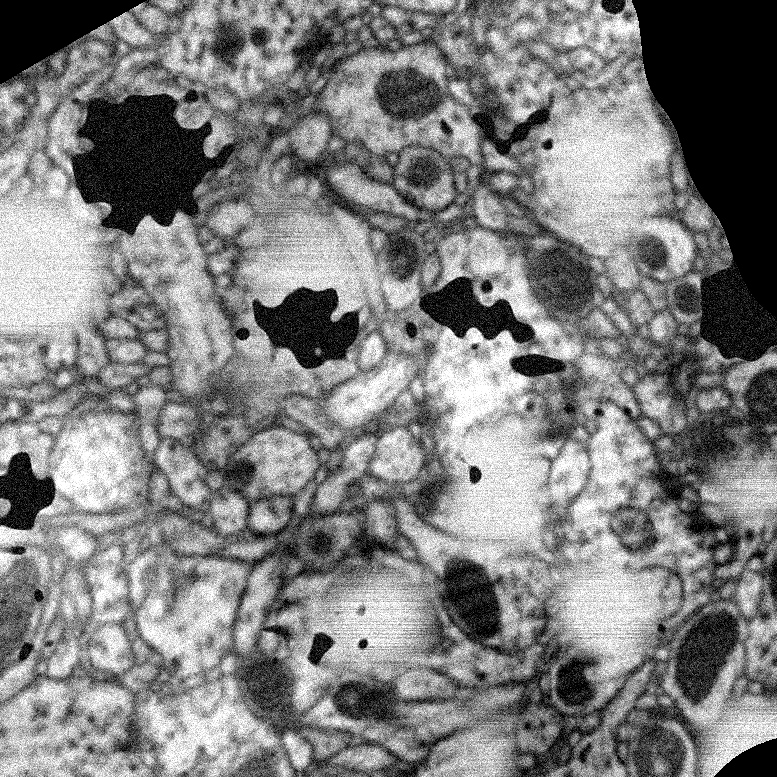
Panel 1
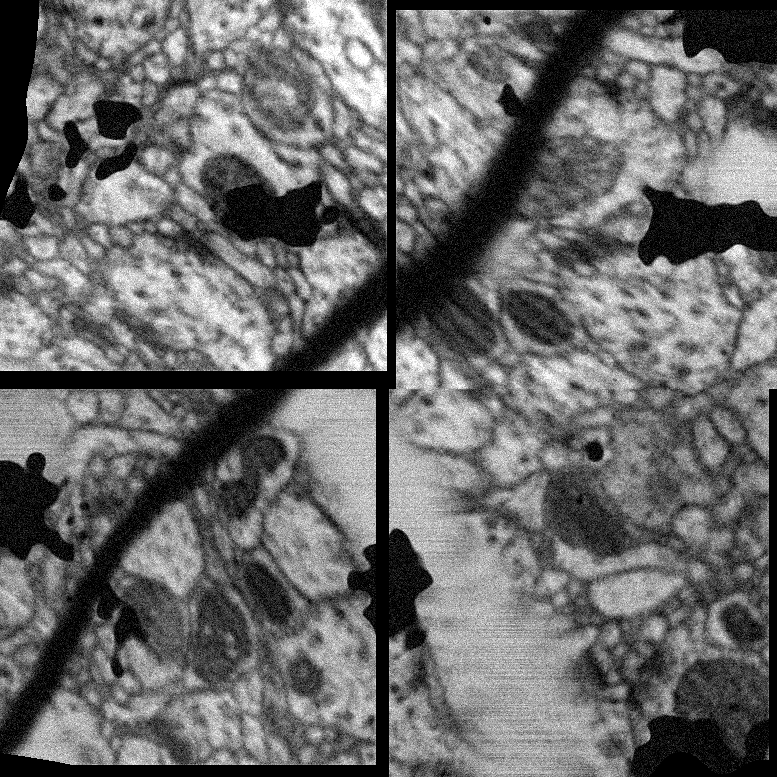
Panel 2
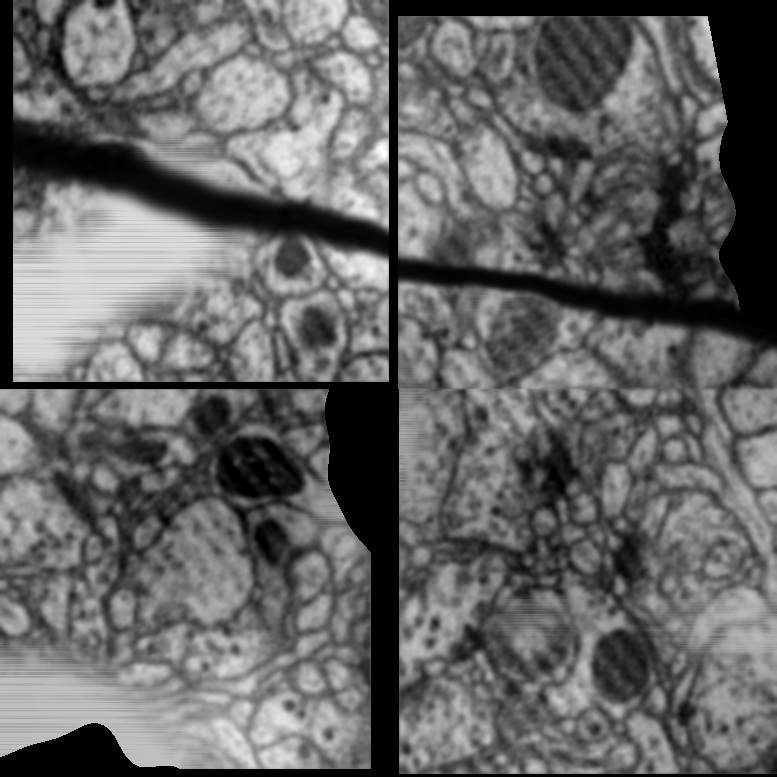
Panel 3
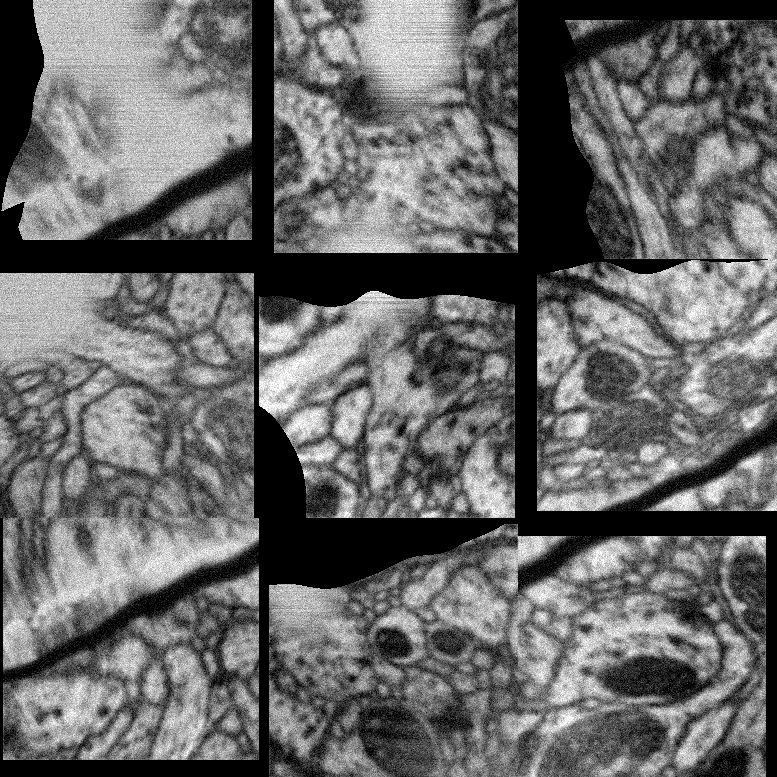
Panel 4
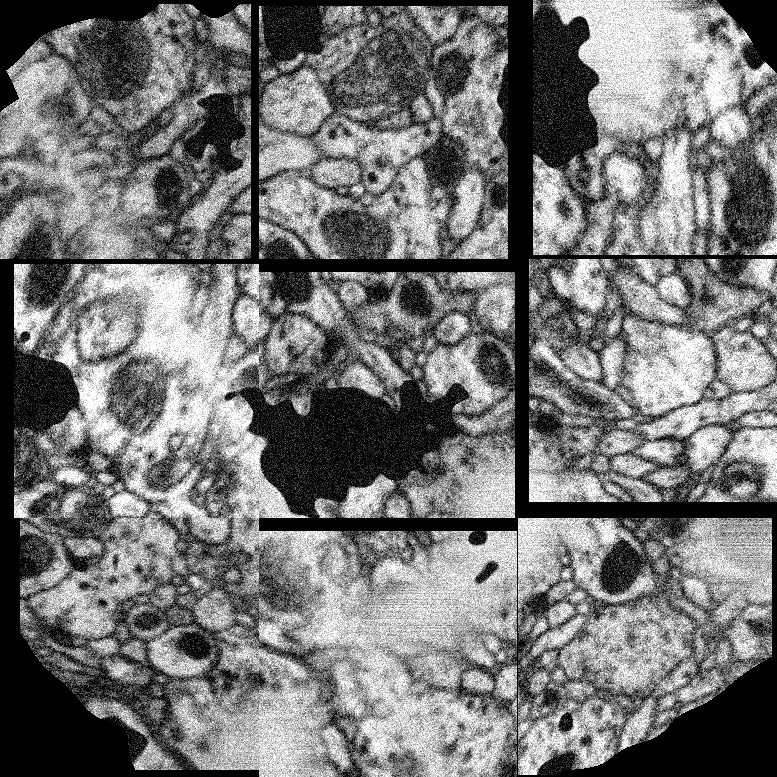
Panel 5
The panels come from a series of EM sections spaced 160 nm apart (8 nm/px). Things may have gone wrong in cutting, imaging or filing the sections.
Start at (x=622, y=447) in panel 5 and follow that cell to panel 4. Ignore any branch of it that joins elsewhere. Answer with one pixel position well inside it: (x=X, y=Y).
(x=35, y=397)

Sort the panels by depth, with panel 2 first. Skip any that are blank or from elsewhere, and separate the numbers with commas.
2, 3, 4, 1, 5

